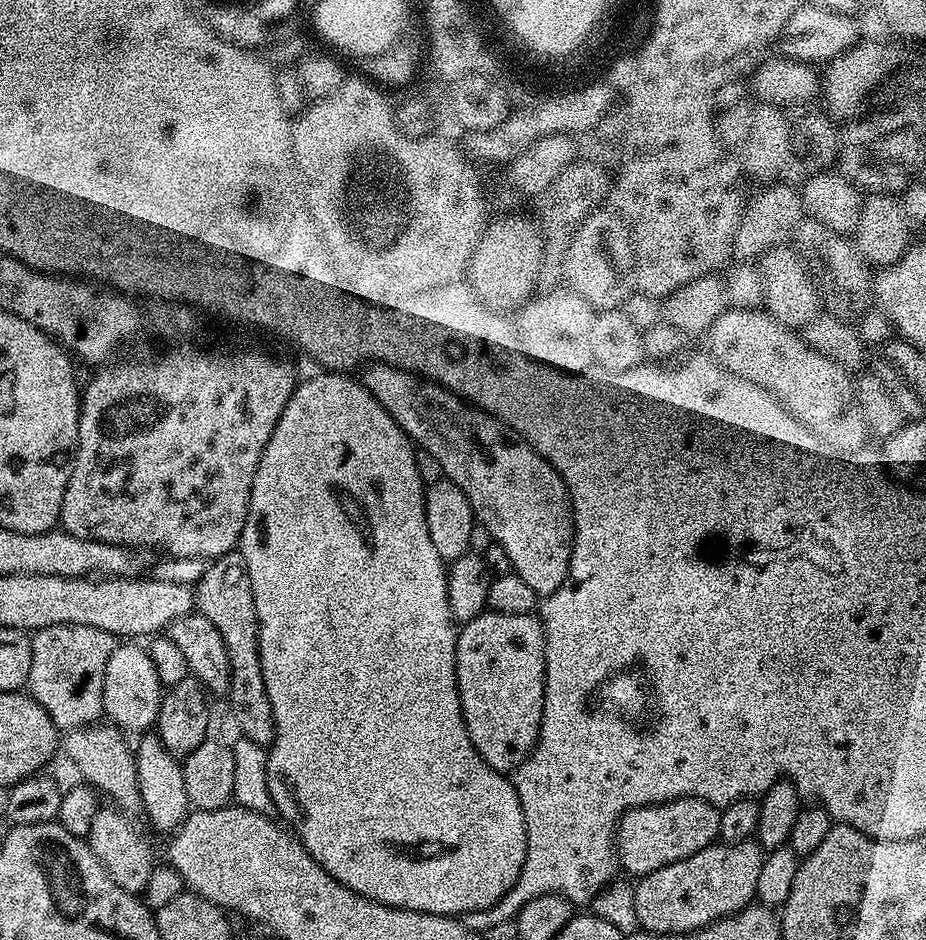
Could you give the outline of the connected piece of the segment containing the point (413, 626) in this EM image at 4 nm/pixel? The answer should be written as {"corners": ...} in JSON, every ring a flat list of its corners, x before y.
{"corners":[[336,370,321,371,321,376,312,376,309,380,301,379,292,391,290,402,286,410,282,410,282,418,278,418,278,426,274,426,274,434,270,434,270,442,266,442,266,450,256,467,254,474,254,486,250,494,250,506,248,507,248,517,244,523,244,529,240,535,238,551,246,558,246,566,250,570,250,586,254,590,254,610,260,623,260,657,262,658,262,678,266,682,266,694,270,698,270,710,274,710,274,726,276,727,276,739,267,749,268,754,268,785,270,786,270,798,274,798,279,819,290,825,291,831,295,833,304,849,342,886,362,894,379,904,385,904,391,908,405,908,415,912,425,912,426,914,438,914,439,916,450,916,462,918,467,912,481,912,487,908,492,908,500,899,505,896,510,889,516,885,518,878,524,869,526,862,526,822,522,814,522,802,518,802,518,794,513,786,511,779,505,773,495,772,470,742,470,734,466,730,464,721,464,711,460,705,460,691,456,681,456,638,458,635,457,621,452,619,450,602,448,601,448,569,446,561,438,554,434,547,434,541,430,539,430,530,426,530,426,514,424,513,424,489,423,484,418,478,416,469,416,448,408,435,394,422,394,418,366,390,359,379,350,377,348,374,341,374]]}

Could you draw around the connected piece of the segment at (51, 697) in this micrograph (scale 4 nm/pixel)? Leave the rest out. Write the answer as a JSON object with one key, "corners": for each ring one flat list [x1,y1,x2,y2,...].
{"corners":[[77,624,37,629,31,637,29,695,50,714,57,729,71,731,89,727,103,717,106,664,117,646,117,639,106,630]]}

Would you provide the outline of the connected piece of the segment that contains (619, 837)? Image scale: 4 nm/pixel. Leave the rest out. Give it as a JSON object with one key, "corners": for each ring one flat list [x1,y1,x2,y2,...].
{"corners":[[679,796,677,800,668,800,664,804,650,804,646,808,630,808,620,817,616,826,616,855,621,869,633,872,636,878,650,874,654,870,662,870,662,866,670,866,682,858,690,858,690,854,698,854,698,850,713,843,720,834,721,809,709,800,699,800,696,796]]}

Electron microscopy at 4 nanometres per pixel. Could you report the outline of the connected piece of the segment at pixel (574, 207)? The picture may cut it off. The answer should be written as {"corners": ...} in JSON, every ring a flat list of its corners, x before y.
{"corners":[[577,158,573,160,558,178,544,193,538,215,538,227,542,234,542,266,538,269,537,293,549,292,561,287,565,283,564,271,566,270,566,250,570,250,570,241,582,226,584,219,597,208,605,203,604,200,610,196,610,176,600,164,592,160]]}

